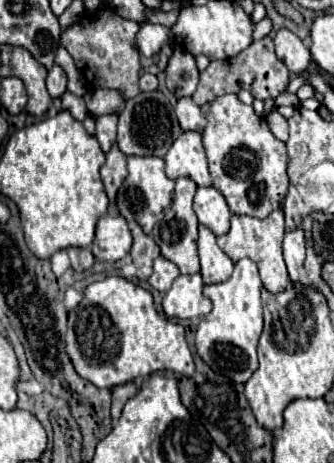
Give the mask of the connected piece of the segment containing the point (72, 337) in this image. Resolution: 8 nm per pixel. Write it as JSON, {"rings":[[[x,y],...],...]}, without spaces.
{"rings":[[[107,277],[99,283],[93,283],[85,289],[85,299],[79,307],[69,315],[69,329],[67,329],[67,353],[75,371],[89,383],[99,389],[113,389],[117,385],[135,381],[137,377],[147,377],[155,371],[175,371],[183,377],[191,377],[195,373],[193,357],[189,345],[185,341],[183,325],[159,317],[153,307],[153,297],[149,291],[133,285],[123,277]]]}

